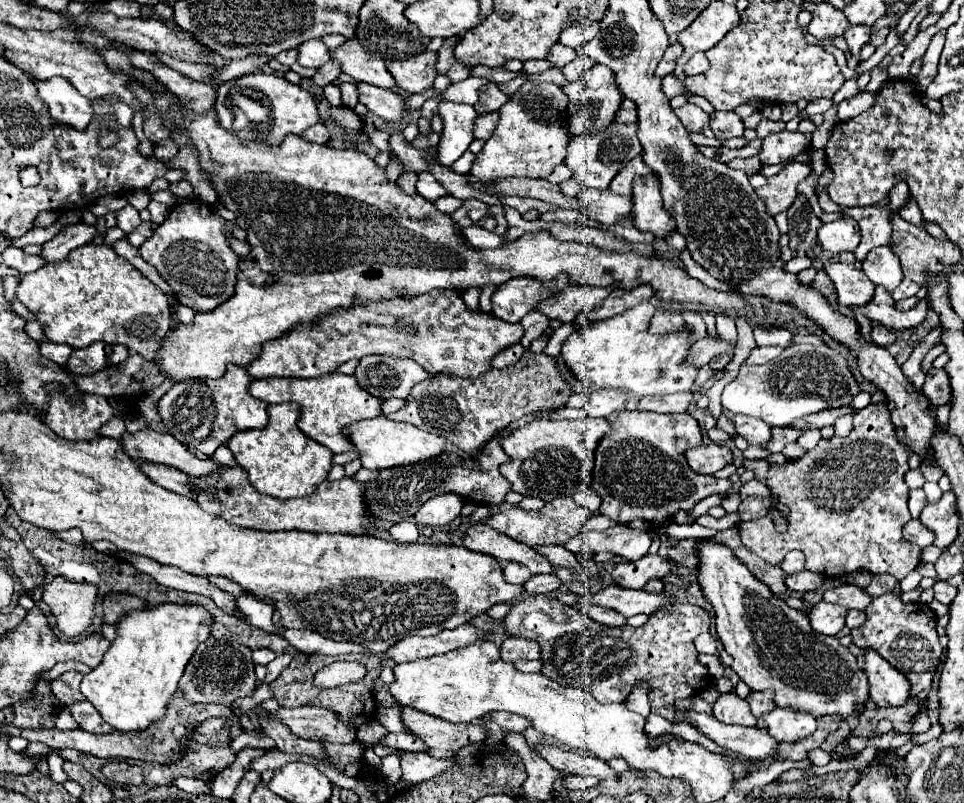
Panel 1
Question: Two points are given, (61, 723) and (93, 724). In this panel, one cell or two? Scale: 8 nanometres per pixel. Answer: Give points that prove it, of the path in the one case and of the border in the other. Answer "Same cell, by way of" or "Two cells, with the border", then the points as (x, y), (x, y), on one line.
Two cells, with the border (66, 708), (72, 714), (72, 717), (74, 717), (76, 723), (78, 723), (79, 728)

